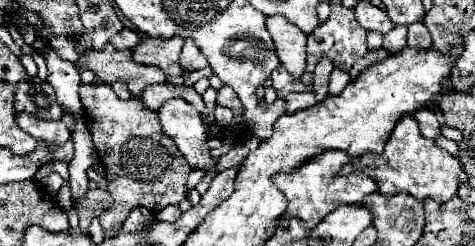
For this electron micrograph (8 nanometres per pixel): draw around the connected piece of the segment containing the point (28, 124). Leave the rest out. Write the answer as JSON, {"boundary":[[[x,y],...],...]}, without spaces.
{"boundary":[[[17,112],[17,124],[21,126],[21,130],[29,132],[35,140],[47,144],[49,148],[65,144],[71,138],[71,132],[67,130],[67,126],[61,120],[47,122],[47,120],[39,120],[25,112]]]}

